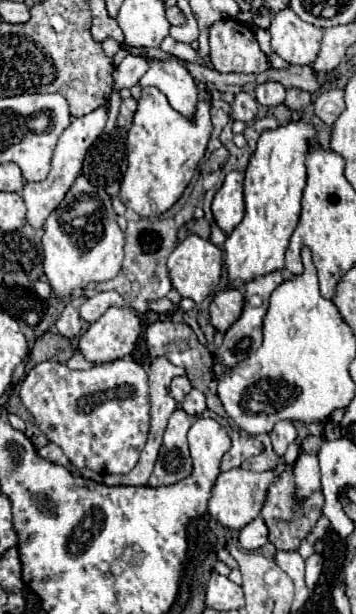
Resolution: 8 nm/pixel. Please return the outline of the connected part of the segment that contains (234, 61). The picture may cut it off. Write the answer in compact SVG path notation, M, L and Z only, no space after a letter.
M219 20L209 30L211 62L217 72L261 74L269 68L249 26L235 20Z

